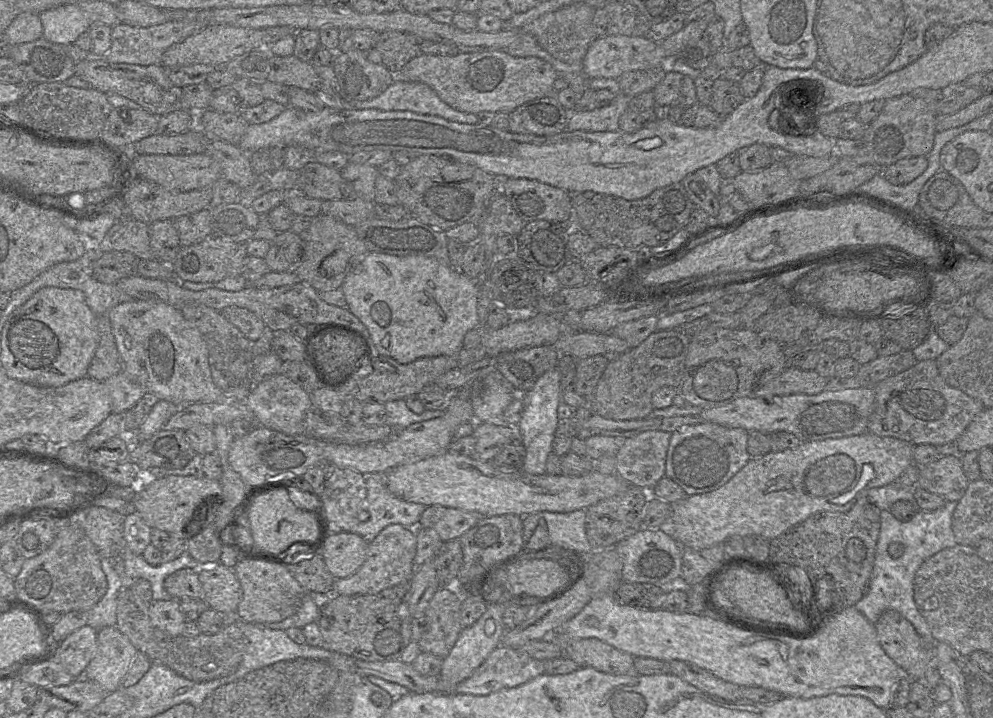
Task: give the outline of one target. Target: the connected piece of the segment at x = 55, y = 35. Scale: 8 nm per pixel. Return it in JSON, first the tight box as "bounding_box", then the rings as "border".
{"bounding_box":[40,4,90,46],"border":[[[75,4],[61,5],[40,15],[43,38],[62,46],[74,45],[82,33],[89,30],[90,20]]]}

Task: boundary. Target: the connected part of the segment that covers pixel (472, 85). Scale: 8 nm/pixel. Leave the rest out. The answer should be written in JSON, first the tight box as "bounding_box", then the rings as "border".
{"bounding_box":[396,50,558,113],"border":[[[502,50],[471,52],[443,56],[420,53],[396,75],[398,79],[421,82],[431,87],[450,107],[467,113],[482,111],[511,113],[517,107],[552,94],[558,74],[541,58],[514,57]]]}

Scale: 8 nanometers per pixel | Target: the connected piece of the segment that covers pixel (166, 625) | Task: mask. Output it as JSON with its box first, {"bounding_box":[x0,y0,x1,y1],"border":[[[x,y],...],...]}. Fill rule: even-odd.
{"bounding_box":[149,600,185,638],"border":[[[179,600],[152,601],[149,606],[149,617],[154,629],[159,629],[172,638],[181,635],[185,616]]]}

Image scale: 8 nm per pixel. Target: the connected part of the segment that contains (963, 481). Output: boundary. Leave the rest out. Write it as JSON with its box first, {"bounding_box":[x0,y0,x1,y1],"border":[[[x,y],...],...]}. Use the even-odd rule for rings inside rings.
{"bounding_box":[917,455,969,502],"border":[[[946,455],[920,467],[917,486],[944,498],[946,502],[958,502],[969,482],[960,457]]]}

